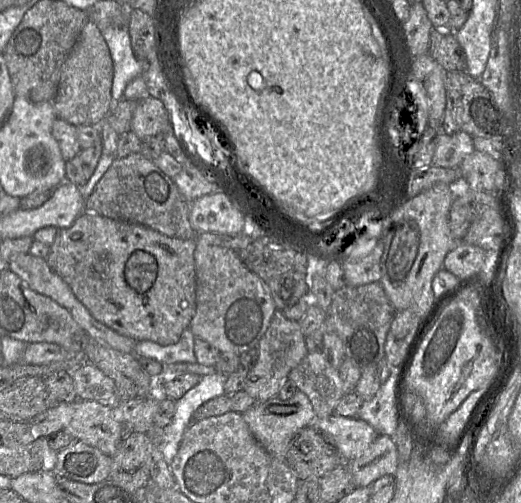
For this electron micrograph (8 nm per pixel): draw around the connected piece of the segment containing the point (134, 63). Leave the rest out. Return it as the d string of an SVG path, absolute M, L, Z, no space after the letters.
M129 25L98 28L103 35L113 60L112 98L114 103L123 98L127 85L142 75L141 62L136 58L129 33Z

